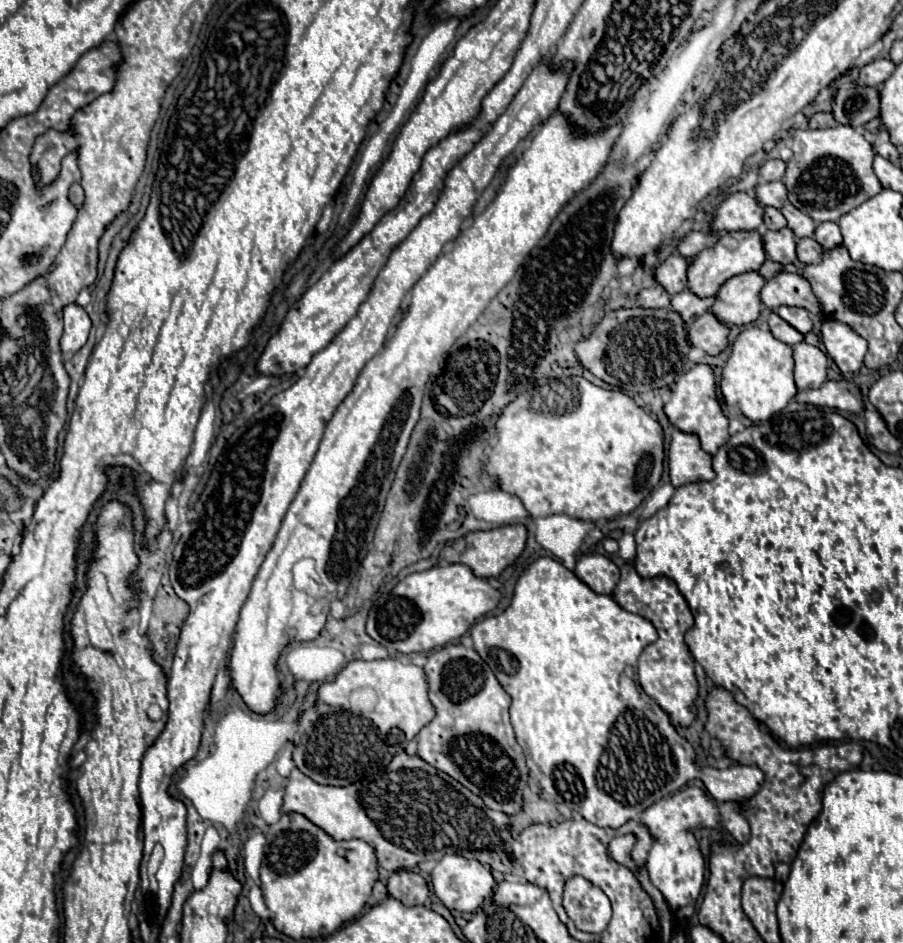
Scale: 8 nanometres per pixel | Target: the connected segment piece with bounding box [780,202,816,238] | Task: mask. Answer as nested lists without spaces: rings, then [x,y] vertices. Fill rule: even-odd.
[[[784,202],[784,208],[780,208],[782,216],[786,218],[786,226],[792,228],[792,232],[796,232],[796,238],[802,238],[802,236],[814,236],[814,228],[816,224],[812,222],[810,216],[806,216],[804,212],[800,212],[798,208],[794,208],[792,204]]]

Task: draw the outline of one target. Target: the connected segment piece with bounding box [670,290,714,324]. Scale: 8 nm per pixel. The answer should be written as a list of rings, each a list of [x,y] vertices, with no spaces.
[[[682,290],[670,298],[670,310],[680,312],[684,324],[692,324],[692,320],[708,312],[712,304],[714,304],[714,298],[698,298],[690,290]]]

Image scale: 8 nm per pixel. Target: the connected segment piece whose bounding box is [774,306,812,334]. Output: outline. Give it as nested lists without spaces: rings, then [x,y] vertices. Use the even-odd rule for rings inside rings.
[[[780,306],[774,308],[774,312],[786,320],[788,324],[792,324],[792,328],[796,328],[800,334],[806,334],[812,330],[812,320],[808,316],[808,312],[804,308],[792,308],[792,306]]]

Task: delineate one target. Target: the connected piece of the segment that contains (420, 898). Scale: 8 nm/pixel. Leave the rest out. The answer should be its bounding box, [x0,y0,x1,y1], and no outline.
[388,870,430,906]

